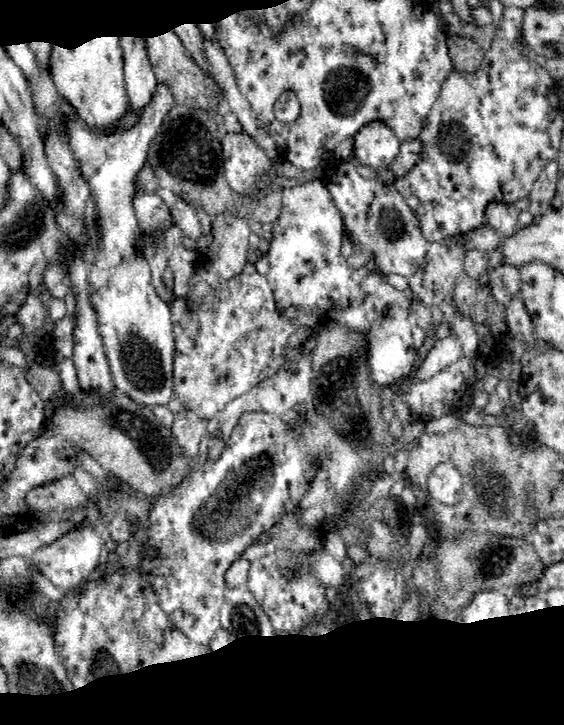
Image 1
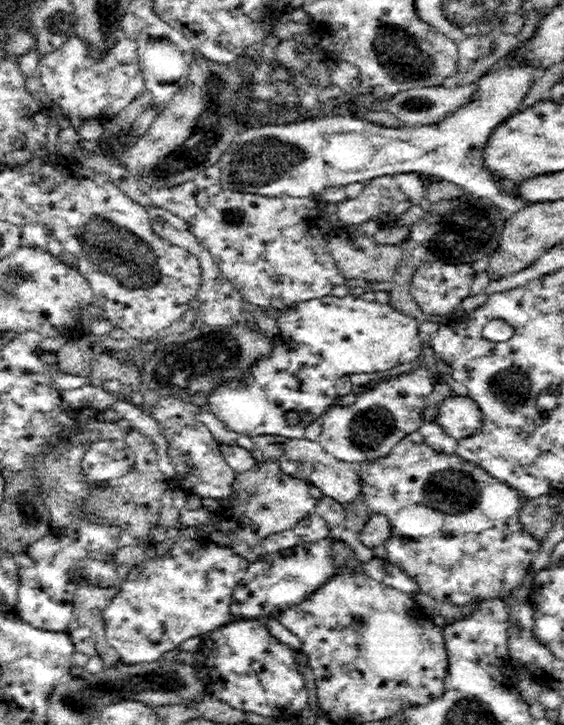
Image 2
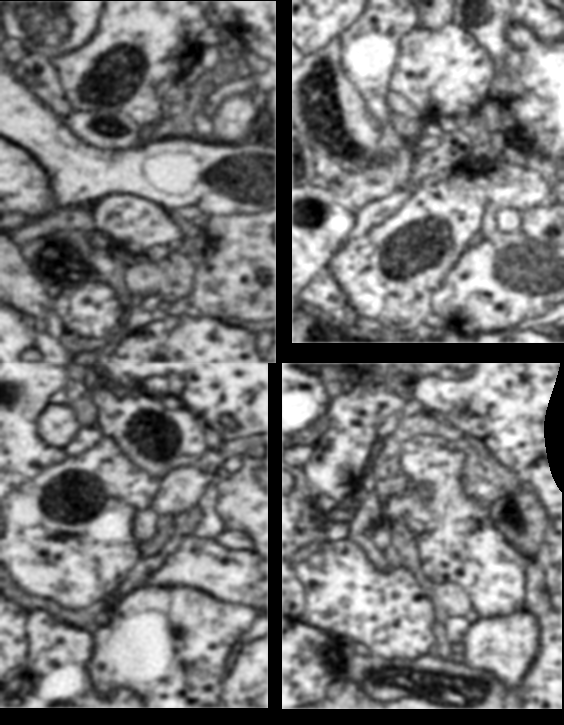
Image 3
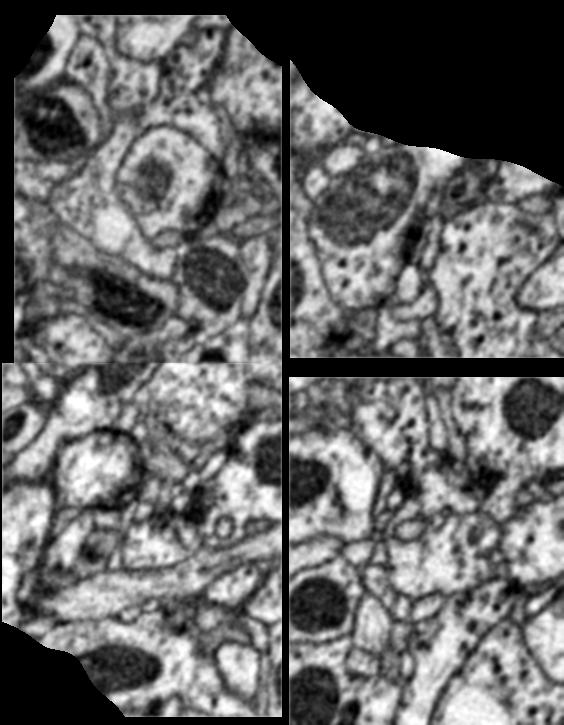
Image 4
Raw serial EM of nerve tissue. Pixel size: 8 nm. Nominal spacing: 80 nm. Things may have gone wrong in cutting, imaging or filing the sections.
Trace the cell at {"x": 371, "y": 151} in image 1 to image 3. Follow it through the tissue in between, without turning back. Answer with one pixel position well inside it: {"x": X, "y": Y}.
{"x": 57, "y": 426}

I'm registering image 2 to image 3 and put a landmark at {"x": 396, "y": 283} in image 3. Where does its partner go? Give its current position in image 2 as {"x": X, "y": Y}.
{"x": 146, "y": 291}

